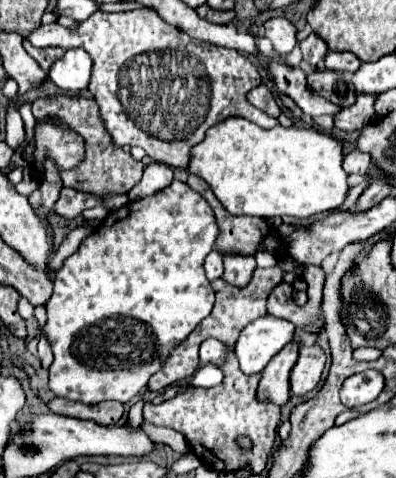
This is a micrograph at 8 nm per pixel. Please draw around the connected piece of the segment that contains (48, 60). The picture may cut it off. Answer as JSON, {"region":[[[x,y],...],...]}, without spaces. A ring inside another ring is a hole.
{"region":[[[27,39],[23,41],[23,46],[25,50],[35,58],[35,62],[39,62],[39,66],[41,66],[45,72],[49,72],[49,68],[53,66],[53,62],[55,62],[59,56],[65,54],[61,48],[43,48],[43,50],[39,50],[39,48],[32,46]]]}

